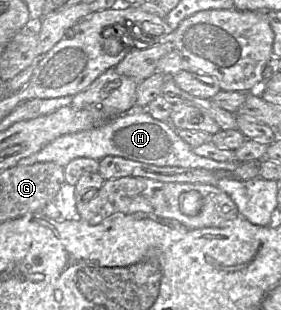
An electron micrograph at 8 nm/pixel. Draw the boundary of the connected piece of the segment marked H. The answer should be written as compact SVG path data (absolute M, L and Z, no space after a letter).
M135 110L98 127L60 136L37 153L21 159L17 166L53 162L65 167L77 158L101 160L106 156L120 156L156 166L203 168L211 171L232 171L240 164L238 161L216 161L195 154L193 148L178 135L170 122L155 119L146 110Z

